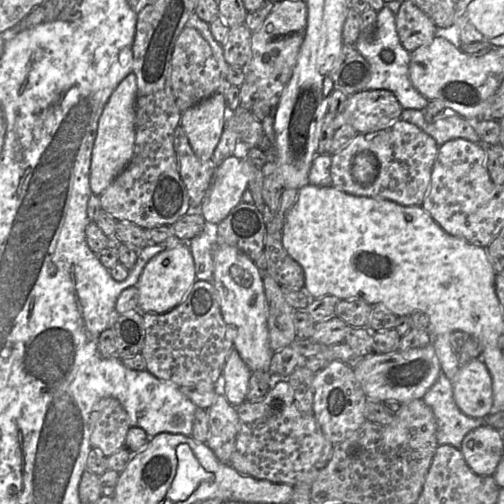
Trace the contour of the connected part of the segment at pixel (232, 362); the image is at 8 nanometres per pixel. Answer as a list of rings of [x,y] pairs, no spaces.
[[[232,349],[223,370],[225,379],[224,397],[234,407],[246,401],[252,371],[236,349]]]

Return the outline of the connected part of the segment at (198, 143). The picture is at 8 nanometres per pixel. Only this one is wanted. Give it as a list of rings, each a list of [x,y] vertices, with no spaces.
[[[215,93],[182,112],[182,126],[195,155],[210,160],[225,124],[225,96]]]

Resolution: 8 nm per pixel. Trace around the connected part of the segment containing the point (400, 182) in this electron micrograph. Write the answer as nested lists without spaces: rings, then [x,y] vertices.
[[[395,120],[381,130],[358,133],[343,150],[332,156],[331,185],[355,196],[422,207],[438,148],[435,139],[415,124]]]

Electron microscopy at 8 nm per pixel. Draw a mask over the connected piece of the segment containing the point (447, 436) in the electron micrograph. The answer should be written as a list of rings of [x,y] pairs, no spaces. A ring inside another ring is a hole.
[[[442,371],[422,399],[432,409],[435,415],[437,423],[437,442],[439,445],[451,445],[460,450],[464,437],[470,431],[484,424],[485,418],[469,417],[460,411],[454,401],[452,383]]]

